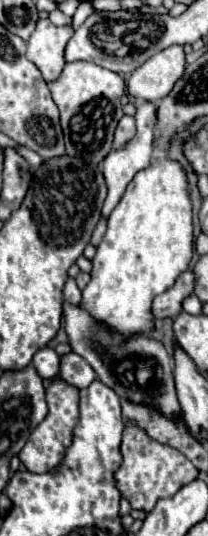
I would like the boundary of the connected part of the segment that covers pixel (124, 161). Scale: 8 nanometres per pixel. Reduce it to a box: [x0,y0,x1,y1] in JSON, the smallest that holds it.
[102,102,156,216]

